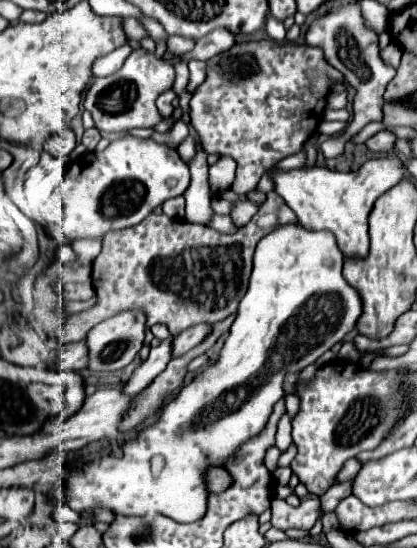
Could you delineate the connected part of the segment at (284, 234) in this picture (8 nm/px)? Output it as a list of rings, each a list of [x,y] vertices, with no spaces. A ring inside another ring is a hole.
[[[285,224],[285,226],[277,226],[275,230],[271,230],[267,236],[263,236],[257,244],[257,250],[255,250],[255,256],[253,256],[253,272],[251,272],[251,282],[249,282],[249,290],[247,294],[243,296],[241,304],[239,304],[239,312],[237,312],[237,318],[229,330],[229,336],[225,340],[225,346],[221,350],[221,356],[217,362],[209,364],[189,386],[183,386],[181,392],[175,396],[175,400],[167,402],[161,410],[161,416],[155,424],[147,426],[145,430],[141,430],[139,438],[125,444],[123,446],[123,456],[121,458],[113,458],[111,454],[101,454],[97,460],[93,460],[91,464],[85,464],[83,470],[69,470],[67,472],[67,478],[65,478],[65,492],[63,492],[63,498],[67,500],[69,508],[73,508],[75,512],[93,512],[95,506],[105,506],[109,508],[113,514],[123,514],[123,516],[145,516],[149,510],[157,510],[161,514],[167,514],[169,518],[173,518],[175,522],[195,522],[199,518],[203,518],[205,514],[205,506],[207,506],[207,484],[203,480],[203,474],[207,470],[209,464],[215,464],[215,466],[221,466],[223,464],[223,458],[227,458],[233,450],[237,450],[237,446],[241,442],[247,442],[249,436],[253,434],[259,434],[259,430],[263,430],[265,426],[265,420],[269,418],[271,410],[273,410],[273,404],[277,400],[283,398],[283,390],[281,390],[281,382],[285,380],[285,374],[289,370],[303,370],[305,366],[313,364],[321,354],[325,354],[335,342],[341,342],[343,336],[355,328],[357,324],[357,318],[361,316],[361,298],[357,298],[357,290],[353,290],[343,274],[341,274],[341,268],[343,268],[343,254],[337,246],[337,240],[333,238],[333,234],[329,232],[315,232],[315,230],[309,230],[301,224]]]

